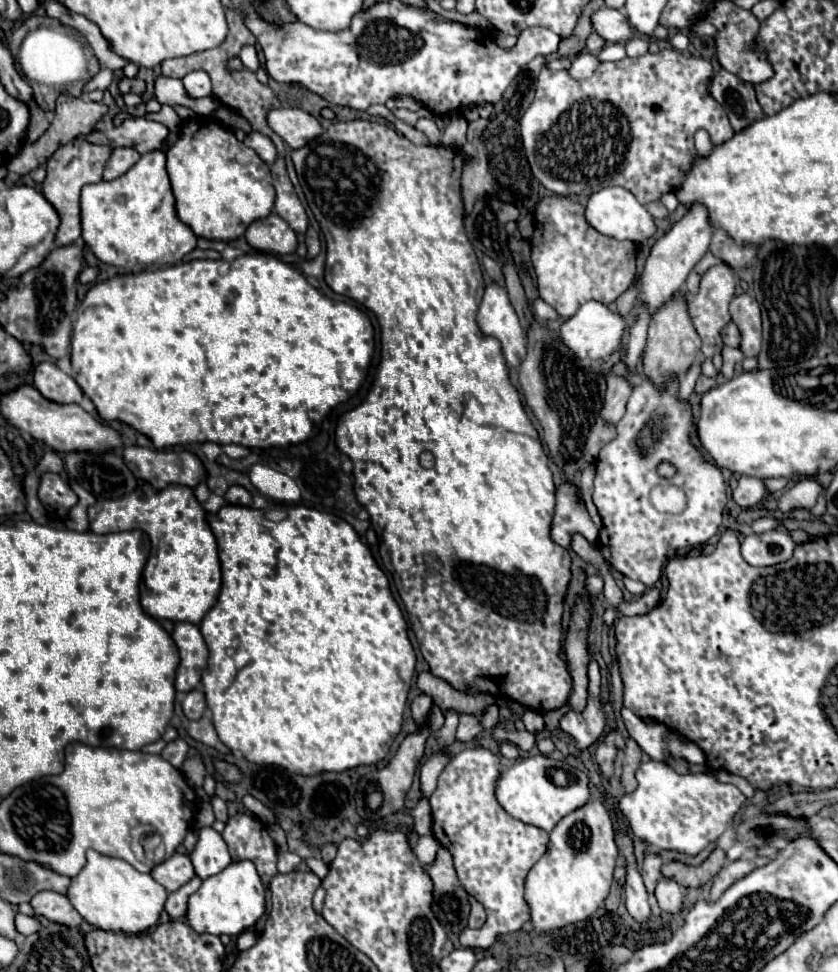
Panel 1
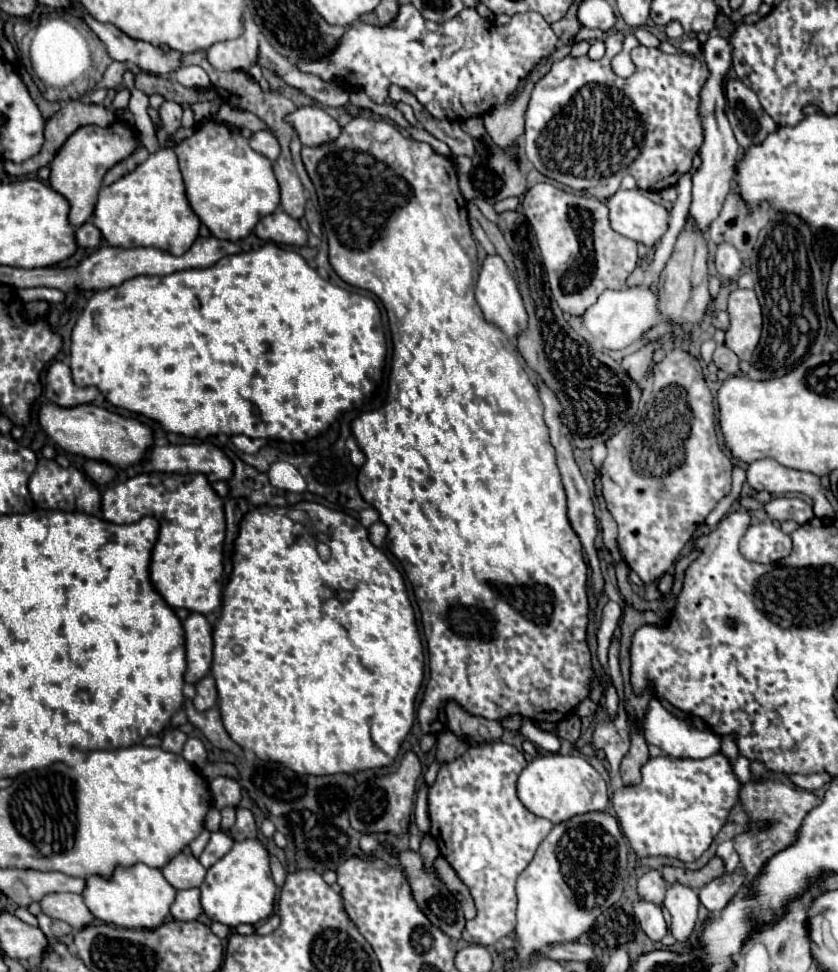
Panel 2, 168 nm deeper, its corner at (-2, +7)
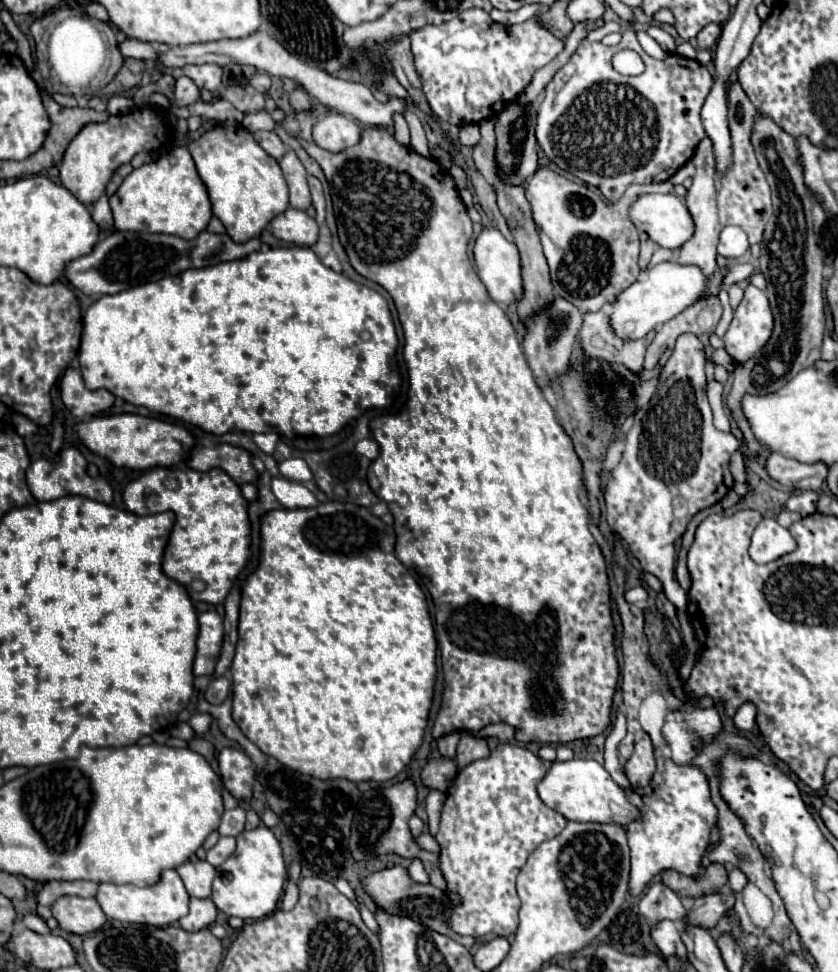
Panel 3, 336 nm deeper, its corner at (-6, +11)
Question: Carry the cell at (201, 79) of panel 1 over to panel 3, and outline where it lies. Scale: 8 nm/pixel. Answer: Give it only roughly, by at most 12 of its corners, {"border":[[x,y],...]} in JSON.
{"border":[[187,64],[181,68],[199,88],[217,90],[221,68],[217,64]]}

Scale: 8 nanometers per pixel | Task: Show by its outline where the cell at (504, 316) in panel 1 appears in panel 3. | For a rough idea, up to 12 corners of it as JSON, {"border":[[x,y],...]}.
{"border":[[487,226],[475,240],[477,274],[499,304],[523,296],[513,242]]}

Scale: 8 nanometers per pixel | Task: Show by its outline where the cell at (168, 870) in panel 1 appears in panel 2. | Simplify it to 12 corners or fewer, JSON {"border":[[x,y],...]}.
{"border":[[191,852],[161,868],[175,890],[199,886],[205,868]]}

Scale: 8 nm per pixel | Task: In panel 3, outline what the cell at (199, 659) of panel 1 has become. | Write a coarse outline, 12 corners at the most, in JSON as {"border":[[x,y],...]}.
{"border":[[199,614],[195,676],[211,676],[223,644],[223,618]]}

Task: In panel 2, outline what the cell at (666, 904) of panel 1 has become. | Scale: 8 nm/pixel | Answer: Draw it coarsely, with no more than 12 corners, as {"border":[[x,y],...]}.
{"border":[[669,884],[663,904],[673,936],[687,940],[697,922],[697,892]]}

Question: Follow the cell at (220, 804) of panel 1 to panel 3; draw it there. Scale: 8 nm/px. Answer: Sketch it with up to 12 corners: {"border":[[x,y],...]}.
{"border":[[225,810],[221,836],[239,836],[245,828],[245,810]]}

